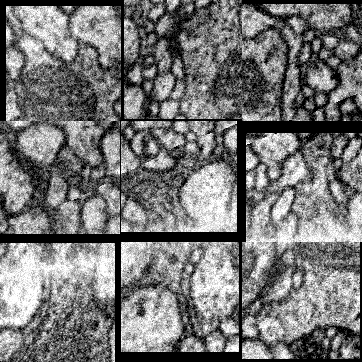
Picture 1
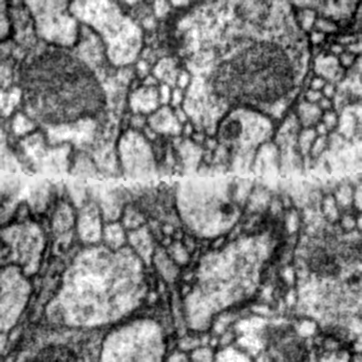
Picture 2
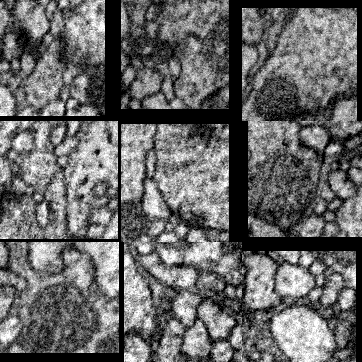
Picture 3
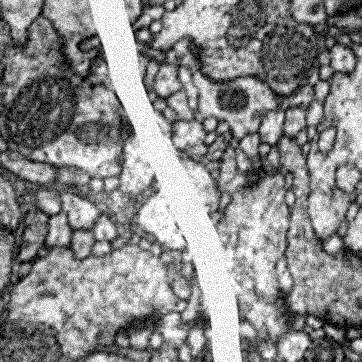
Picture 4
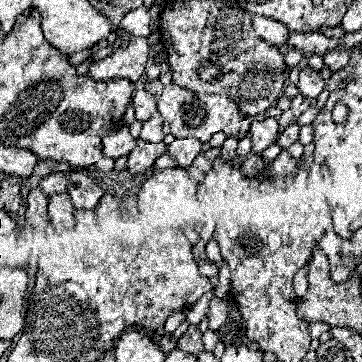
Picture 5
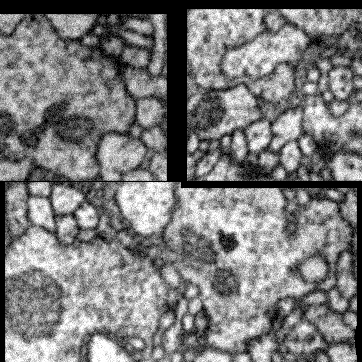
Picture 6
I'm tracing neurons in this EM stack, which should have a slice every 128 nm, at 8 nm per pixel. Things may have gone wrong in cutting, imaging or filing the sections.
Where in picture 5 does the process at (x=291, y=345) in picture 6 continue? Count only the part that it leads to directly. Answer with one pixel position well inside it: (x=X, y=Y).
(x=353, y=342)

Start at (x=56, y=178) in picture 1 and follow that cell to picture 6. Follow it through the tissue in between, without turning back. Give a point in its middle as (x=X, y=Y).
(x=38, y=186)

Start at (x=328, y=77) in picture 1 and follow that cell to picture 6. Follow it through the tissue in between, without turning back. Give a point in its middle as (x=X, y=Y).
(x=341, y=80)

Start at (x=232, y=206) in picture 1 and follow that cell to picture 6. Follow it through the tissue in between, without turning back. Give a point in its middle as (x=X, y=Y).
(x=145, y=200)

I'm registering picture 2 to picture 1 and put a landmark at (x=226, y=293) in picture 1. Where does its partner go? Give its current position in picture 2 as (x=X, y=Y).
(x=215, y=309)

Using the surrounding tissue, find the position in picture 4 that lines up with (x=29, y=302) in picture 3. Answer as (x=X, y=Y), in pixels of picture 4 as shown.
(x=13, y=88)

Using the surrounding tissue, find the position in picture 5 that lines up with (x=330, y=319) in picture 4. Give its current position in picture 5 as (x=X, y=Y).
(x=343, y=327)

